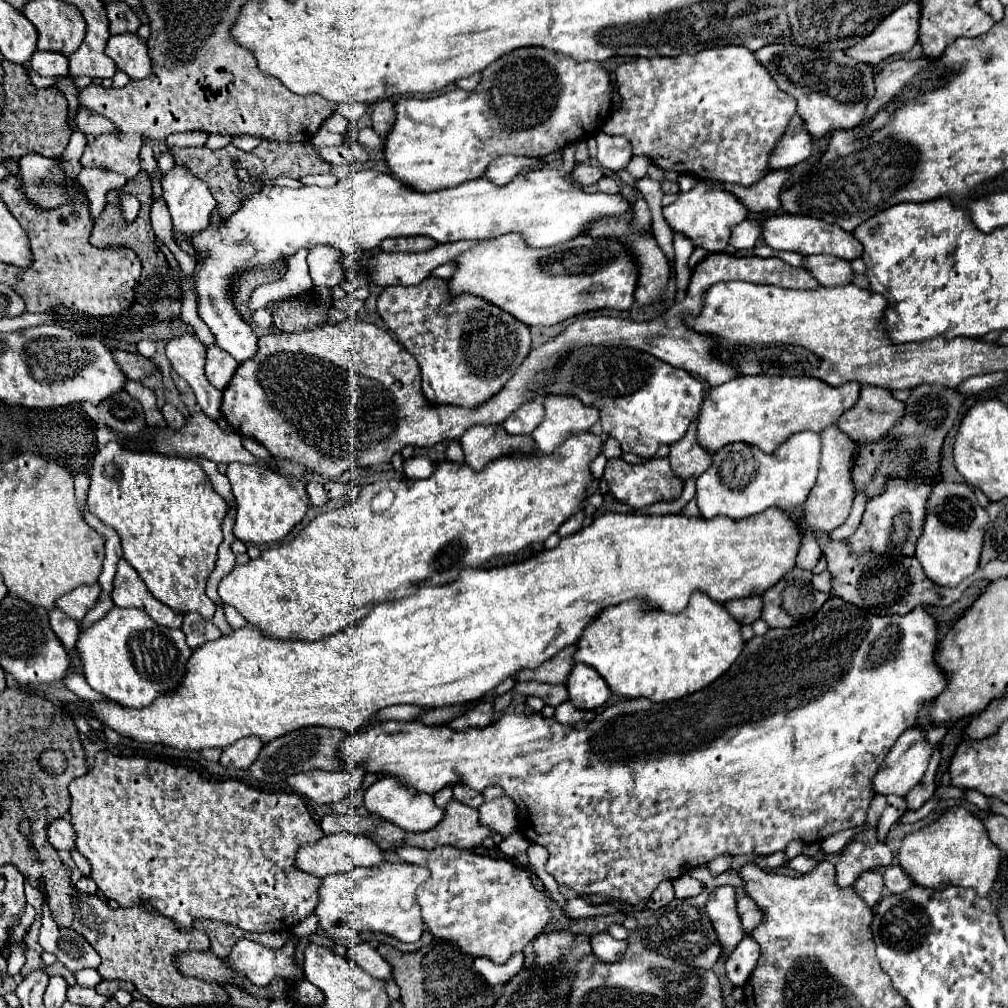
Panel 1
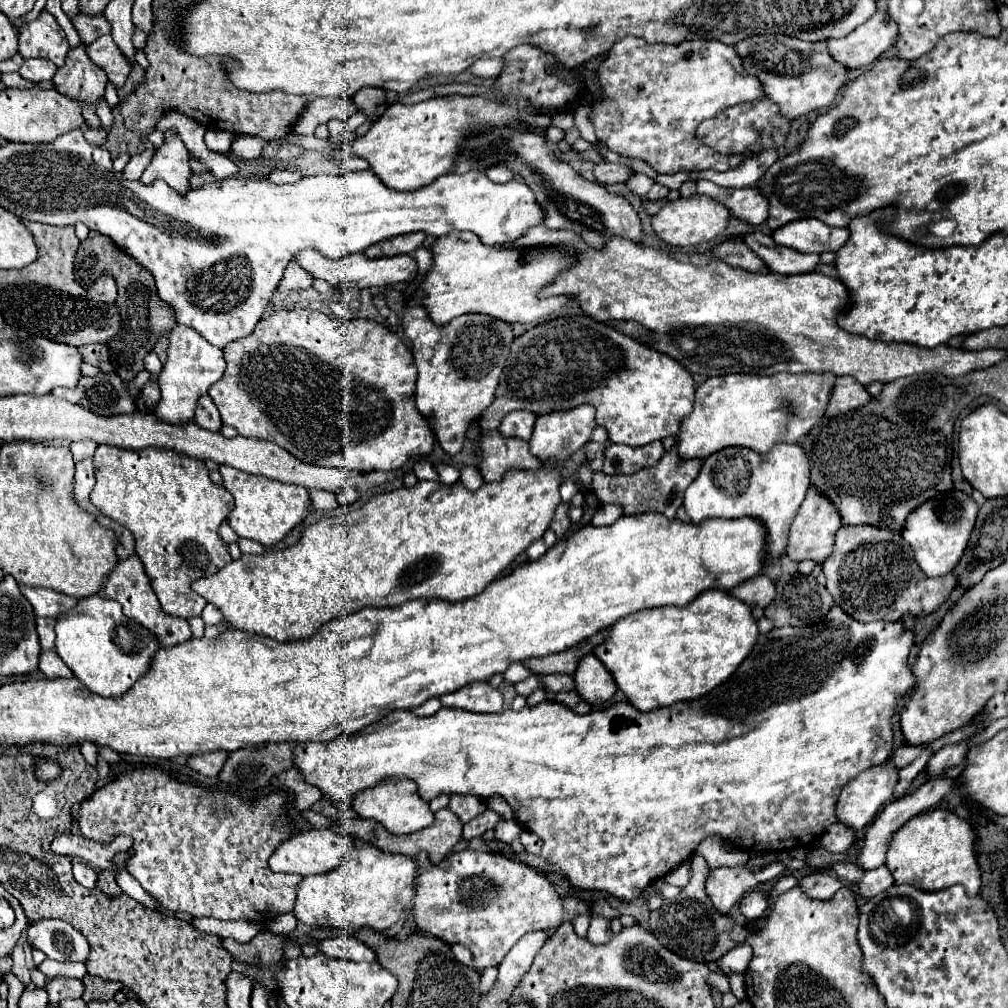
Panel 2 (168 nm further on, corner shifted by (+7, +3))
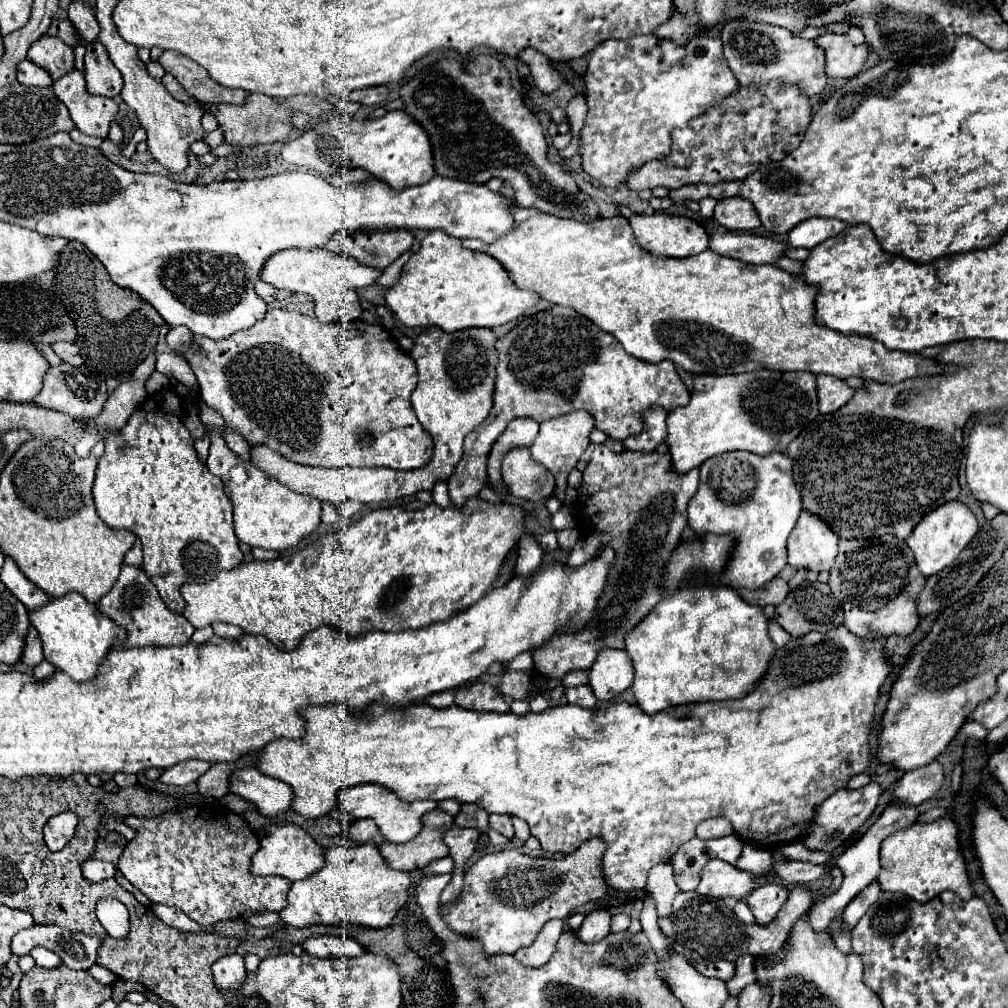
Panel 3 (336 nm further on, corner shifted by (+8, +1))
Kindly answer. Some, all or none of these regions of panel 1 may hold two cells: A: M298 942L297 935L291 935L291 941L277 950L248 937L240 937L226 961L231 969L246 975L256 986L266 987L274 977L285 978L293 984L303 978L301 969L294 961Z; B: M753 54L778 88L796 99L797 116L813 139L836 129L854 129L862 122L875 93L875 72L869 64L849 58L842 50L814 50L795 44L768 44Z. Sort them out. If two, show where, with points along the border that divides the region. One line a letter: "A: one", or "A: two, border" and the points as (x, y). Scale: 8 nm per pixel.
A: one
B: one

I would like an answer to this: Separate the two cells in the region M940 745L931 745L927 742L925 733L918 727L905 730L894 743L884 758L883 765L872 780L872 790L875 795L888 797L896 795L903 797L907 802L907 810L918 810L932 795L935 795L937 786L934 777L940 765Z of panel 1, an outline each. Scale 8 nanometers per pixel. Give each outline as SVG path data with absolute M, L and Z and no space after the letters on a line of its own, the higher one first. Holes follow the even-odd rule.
M918 727L905 730L904 734L897 738L894 747L884 758L883 765L879 766L878 772L874 775L872 780L873 793L884 797L896 795L905 798L908 792L916 786L916 783L924 777L934 750L935 745L927 742L925 733Z
M935 745L935 750L932 751L924 777L906 795L907 810L918 810L932 795L935 795L937 786L935 785L934 777L939 768L938 765L940 765L940 751L940 745Z

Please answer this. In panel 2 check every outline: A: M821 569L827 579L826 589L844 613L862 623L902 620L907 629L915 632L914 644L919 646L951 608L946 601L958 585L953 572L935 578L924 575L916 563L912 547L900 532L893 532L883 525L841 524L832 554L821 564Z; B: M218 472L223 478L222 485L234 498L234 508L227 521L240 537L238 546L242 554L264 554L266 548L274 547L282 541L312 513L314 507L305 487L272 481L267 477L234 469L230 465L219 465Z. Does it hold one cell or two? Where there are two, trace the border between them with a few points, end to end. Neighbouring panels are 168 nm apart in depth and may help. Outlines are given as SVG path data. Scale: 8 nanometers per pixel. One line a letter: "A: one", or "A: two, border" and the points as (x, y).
A: two, border (945, 602), (929, 614), (915, 616), (912, 613), (906, 613), (902, 619)
B: two, border (240, 538), (252, 539), (265, 548)

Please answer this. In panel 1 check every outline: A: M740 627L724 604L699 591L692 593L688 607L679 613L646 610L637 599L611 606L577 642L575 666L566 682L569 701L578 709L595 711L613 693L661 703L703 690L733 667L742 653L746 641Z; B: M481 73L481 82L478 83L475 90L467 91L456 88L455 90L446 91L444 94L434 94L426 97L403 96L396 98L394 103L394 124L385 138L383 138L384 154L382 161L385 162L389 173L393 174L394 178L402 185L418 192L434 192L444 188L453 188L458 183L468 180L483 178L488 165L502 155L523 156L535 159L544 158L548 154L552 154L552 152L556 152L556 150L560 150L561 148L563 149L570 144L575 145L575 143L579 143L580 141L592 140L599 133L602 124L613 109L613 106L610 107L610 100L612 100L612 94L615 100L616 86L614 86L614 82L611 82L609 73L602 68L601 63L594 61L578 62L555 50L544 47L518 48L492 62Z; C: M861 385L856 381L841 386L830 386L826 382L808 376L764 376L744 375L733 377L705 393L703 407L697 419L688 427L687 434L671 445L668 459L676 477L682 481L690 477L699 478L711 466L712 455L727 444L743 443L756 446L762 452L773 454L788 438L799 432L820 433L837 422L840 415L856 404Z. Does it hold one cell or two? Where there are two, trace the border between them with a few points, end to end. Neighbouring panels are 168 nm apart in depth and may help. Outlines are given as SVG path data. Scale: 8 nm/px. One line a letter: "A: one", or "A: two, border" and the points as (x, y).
A: two, border (575, 663), (583, 662), (590, 665), (613, 692)
B: one
C: two, border (697, 419), (697, 443), (711, 455)

